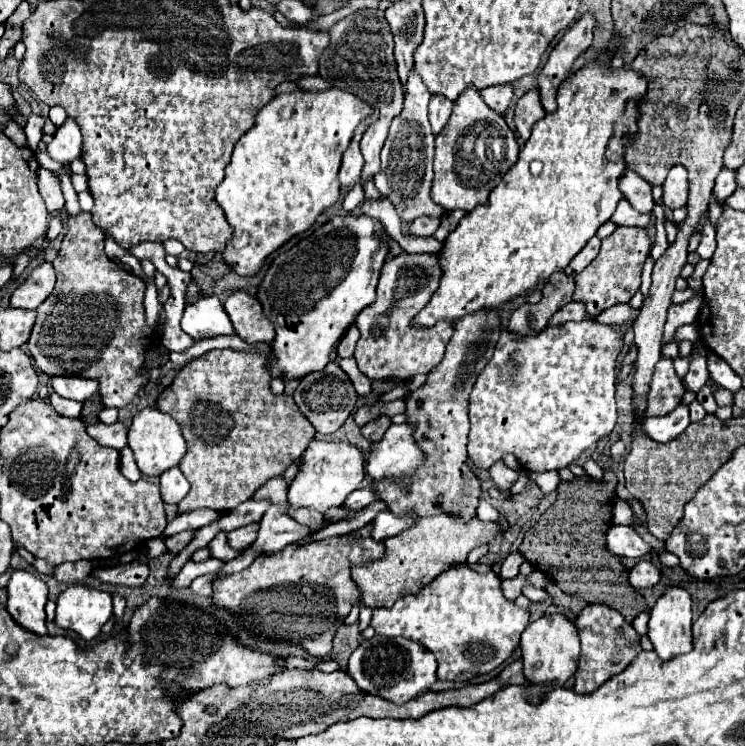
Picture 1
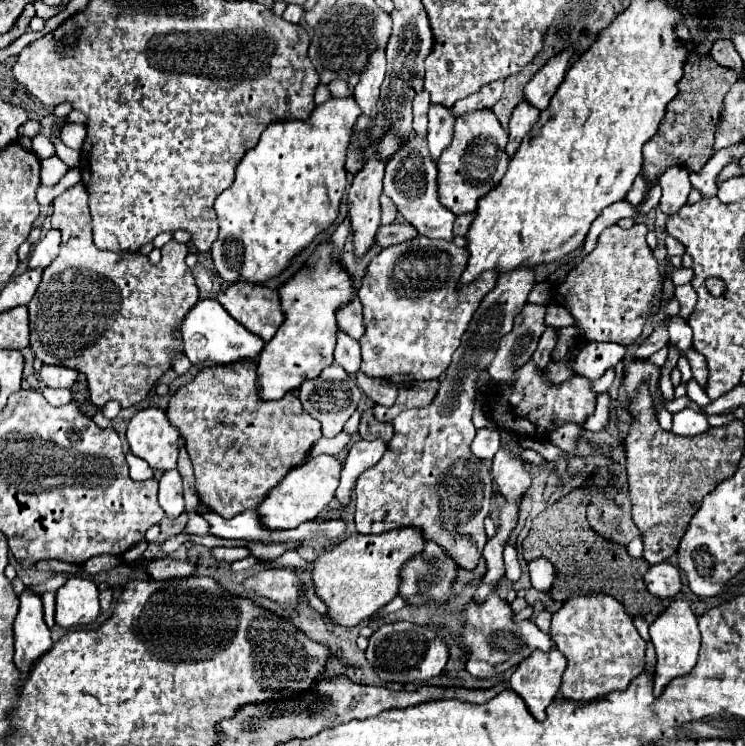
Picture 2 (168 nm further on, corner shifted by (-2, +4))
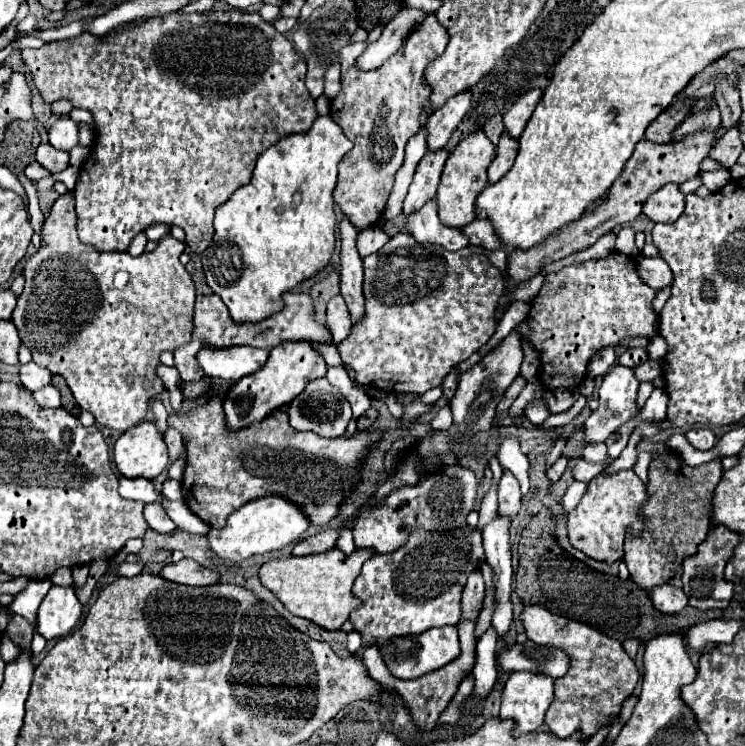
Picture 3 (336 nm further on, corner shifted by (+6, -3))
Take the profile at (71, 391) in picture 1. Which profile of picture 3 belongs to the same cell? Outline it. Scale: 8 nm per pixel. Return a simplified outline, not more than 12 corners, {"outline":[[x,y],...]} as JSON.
{"outline":[[30,361],[20,367],[28,391],[50,385],[52,373]]}

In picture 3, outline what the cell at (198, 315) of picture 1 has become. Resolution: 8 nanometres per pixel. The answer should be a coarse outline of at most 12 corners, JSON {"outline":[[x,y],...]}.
{"outline":[[202,345],[196,355],[206,377],[238,381],[256,373],[268,349]]}

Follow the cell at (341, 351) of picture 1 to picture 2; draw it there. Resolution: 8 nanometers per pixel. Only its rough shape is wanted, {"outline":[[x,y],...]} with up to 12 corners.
{"outline":[[358,296],[336,310],[338,326],[352,338],[364,334]]}

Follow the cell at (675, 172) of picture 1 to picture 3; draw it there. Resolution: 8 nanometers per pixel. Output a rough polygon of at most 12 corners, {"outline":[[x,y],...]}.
{"outline":[[676,183],[654,191],[644,215],[654,223],[674,223],[684,195]]}

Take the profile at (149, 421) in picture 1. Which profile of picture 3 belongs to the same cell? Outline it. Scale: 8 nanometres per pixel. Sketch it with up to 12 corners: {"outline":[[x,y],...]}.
{"outline":[[154,421],[124,431],[114,461],[126,477],[154,479],[168,467]]}

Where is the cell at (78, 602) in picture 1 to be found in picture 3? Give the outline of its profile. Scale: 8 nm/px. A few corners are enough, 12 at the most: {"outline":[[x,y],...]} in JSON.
{"outline":[[50,587],[38,609],[44,639],[68,635],[82,617],[74,587]]}

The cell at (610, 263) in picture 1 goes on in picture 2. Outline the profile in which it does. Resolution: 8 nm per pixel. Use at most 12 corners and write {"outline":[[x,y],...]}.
{"outline":[[616,224],[550,286],[582,340],[628,346],[664,282],[648,228]]}

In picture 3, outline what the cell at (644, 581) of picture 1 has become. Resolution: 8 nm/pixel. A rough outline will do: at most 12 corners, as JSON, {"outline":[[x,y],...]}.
{"outline":[[670,583],[650,589],[652,605],[662,613],[678,613],[688,597]]}

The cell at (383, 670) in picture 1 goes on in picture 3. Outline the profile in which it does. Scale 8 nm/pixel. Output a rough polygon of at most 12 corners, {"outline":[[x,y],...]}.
{"outline":[[456,627],[392,637],[380,647],[388,671],[416,679],[460,653]]}

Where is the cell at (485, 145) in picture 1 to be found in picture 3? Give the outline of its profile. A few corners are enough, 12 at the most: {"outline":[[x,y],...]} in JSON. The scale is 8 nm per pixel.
{"outline":[[478,129],[448,155],[438,193],[444,225],[476,217],[496,145]]}

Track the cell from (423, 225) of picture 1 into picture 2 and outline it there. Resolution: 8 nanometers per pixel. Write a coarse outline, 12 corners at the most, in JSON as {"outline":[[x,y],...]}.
{"outline":[[408,224],[380,226],[376,244],[388,248],[418,236]]}

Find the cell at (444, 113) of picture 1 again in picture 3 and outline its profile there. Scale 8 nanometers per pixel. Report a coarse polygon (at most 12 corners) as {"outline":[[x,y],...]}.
{"outline":[[446,149],[426,151],[414,173],[402,213],[436,197]]}

